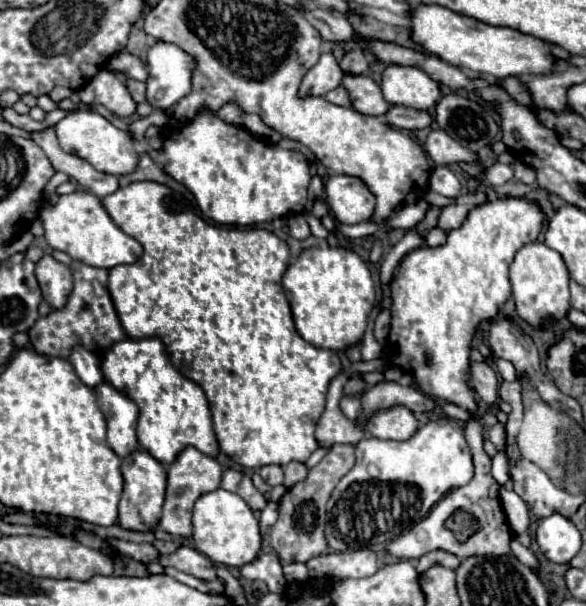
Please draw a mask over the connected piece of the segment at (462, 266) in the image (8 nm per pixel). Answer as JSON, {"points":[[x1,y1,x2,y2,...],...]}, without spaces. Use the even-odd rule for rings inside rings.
{"points":[[506,197,486,201,474,207,458,229,450,229,446,243,438,247,418,247,410,251,392,279,392,331,384,347,384,357,390,365,396,365,410,373,418,387,432,397,442,397,470,413,476,411,474,393,468,389,468,363,470,341,480,321,488,321,500,313,502,305,510,297,508,267,516,251,538,239,544,227,544,211,536,201,528,197]]}

